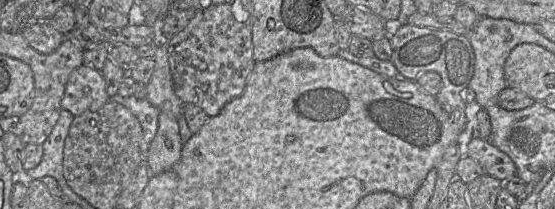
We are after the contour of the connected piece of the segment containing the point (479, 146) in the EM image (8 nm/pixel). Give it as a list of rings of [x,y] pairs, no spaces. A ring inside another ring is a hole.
[[[473,138],[467,145],[466,155],[478,162],[486,174],[502,182],[516,176],[512,159],[488,140]]]

